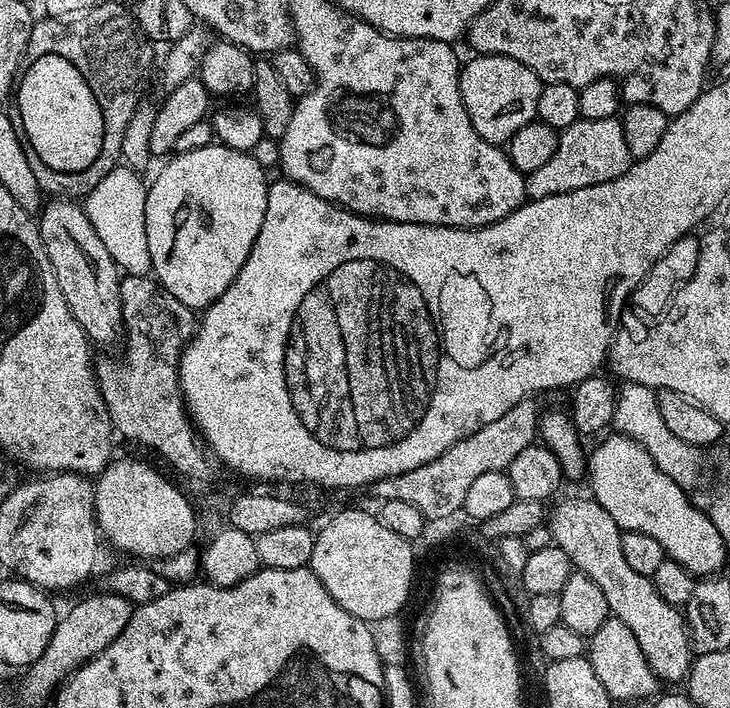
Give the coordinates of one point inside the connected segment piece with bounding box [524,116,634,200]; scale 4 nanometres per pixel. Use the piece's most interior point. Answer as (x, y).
(589, 152)

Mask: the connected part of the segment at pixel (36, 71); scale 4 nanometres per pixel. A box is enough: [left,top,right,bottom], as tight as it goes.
[14,60,104,172]

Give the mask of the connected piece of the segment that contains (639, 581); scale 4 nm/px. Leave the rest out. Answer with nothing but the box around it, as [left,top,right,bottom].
[546,499,694,681]

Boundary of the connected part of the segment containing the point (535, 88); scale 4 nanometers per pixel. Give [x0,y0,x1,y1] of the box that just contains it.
[460,54,542,145]

